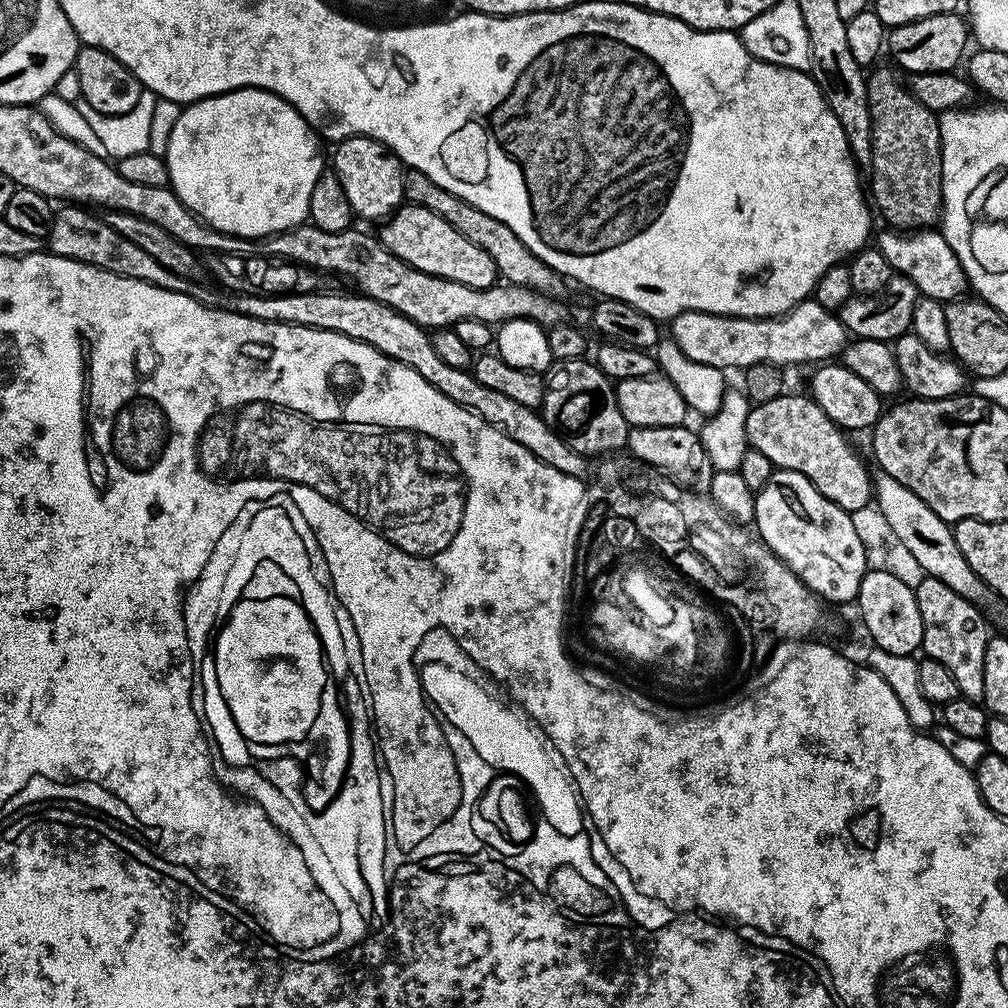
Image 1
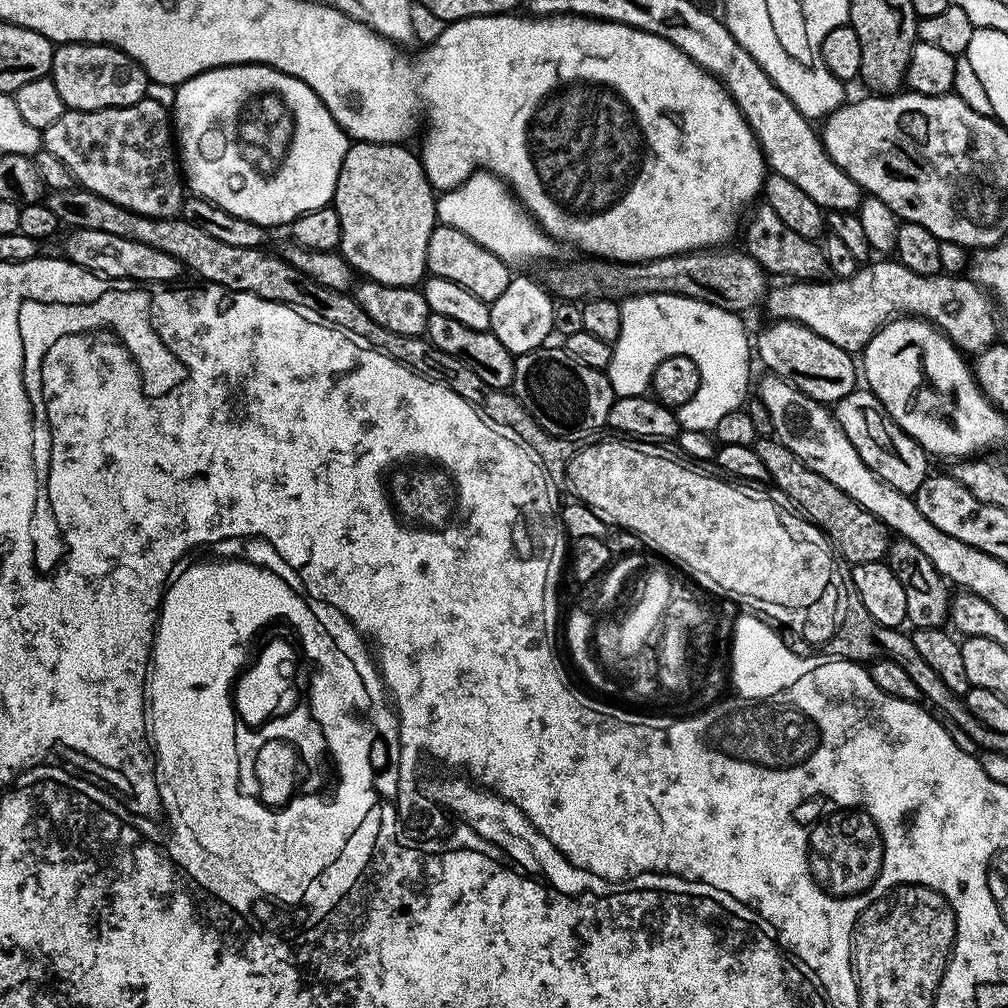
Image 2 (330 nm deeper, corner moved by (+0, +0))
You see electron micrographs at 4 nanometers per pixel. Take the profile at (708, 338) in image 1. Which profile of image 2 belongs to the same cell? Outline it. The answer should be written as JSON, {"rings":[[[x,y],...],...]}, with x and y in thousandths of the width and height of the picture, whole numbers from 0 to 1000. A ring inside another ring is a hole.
{"rings":[[[888,256],[867,258],[850,265],[846,274],[826,277],[826,282],[778,280],[775,281],[778,282],[775,286],[767,285],[760,294],[763,314],[789,317],[808,327],[808,331],[815,331],[819,339],[827,339],[827,343],[846,351],[856,347],[870,327],[886,315],[921,318],[932,325],[940,334],[940,338],[956,351],[977,349],[981,343],[989,340],[989,307],[981,291],[967,278],[956,272],[907,272],[907,268],[899,268],[899,264],[895,264]]]}

